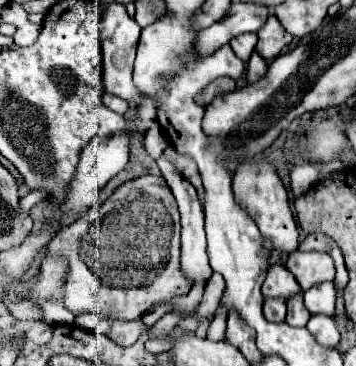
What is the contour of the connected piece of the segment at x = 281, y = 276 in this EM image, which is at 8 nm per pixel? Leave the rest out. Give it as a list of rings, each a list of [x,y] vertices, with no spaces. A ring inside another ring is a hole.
[[[281,264],[269,266],[267,278],[265,278],[261,290],[263,290],[265,298],[283,298],[283,300],[289,300],[291,296],[297,296],[303,292],[301,286],[297,284],[297,280],[293,278],[293,274]]]

